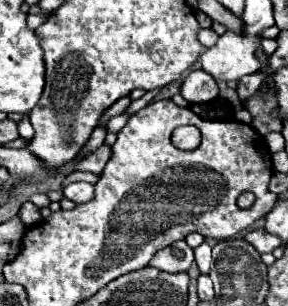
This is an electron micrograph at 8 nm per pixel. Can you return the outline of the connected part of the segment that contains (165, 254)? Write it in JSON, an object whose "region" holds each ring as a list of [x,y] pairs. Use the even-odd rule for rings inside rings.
{"region":[[[185,240],[173,244],[173,248],[165,248],[157,252],[157,256],[153,256],[153,260],[149,262],[149,266],[171,274],[187,272],[191,264],[193,264],[193,248],[189,248]]]}

